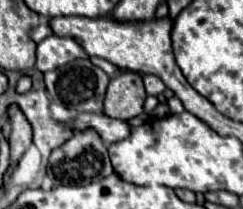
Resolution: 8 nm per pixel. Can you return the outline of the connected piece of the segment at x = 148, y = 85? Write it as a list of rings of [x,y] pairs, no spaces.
[[[145,75],[143,77],[143,81],[145,81],[145,89],[147,89],[147,95],[161,95],[163,91],[165,91],[165,85],[163,85],[163,81],[159,79],[159,77],[155,77],[155,75]]]

